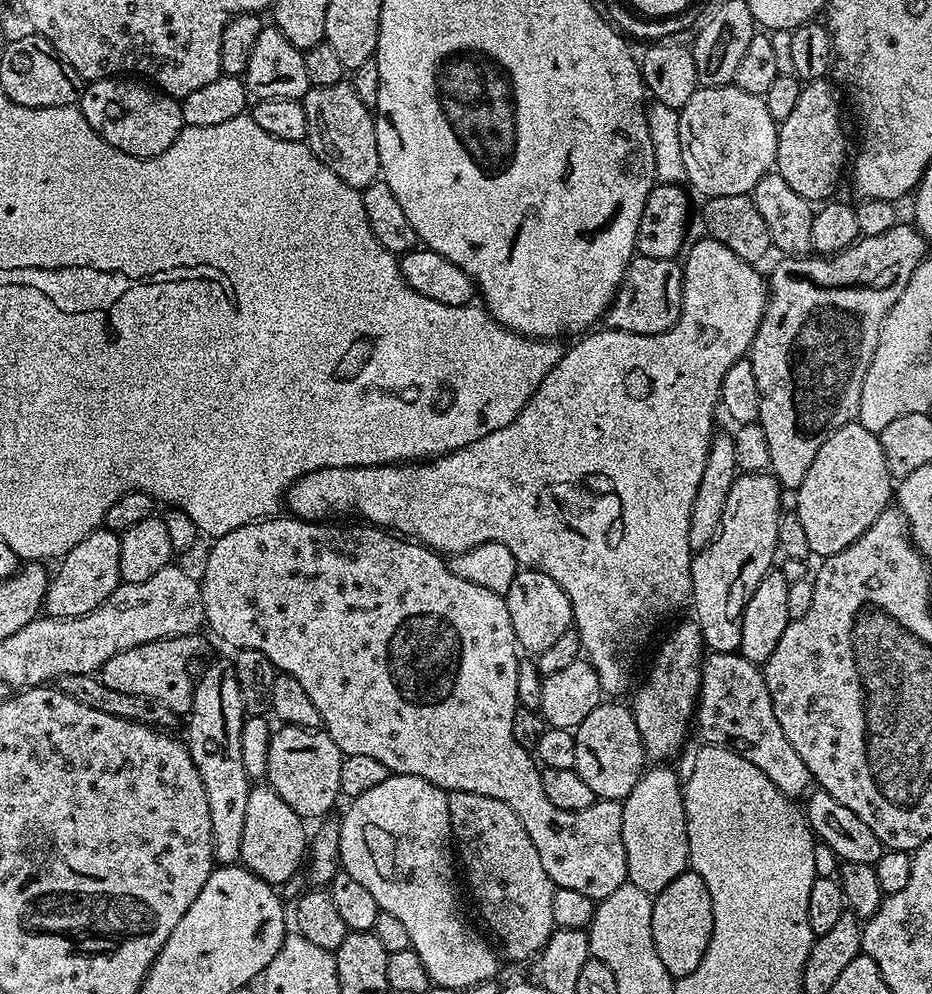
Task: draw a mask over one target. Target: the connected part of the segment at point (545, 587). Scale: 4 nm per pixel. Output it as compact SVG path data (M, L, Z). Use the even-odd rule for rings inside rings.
M535 570L517 571L516 577L508 587L506 599L517 645L525 653L542 653L573 627L570 598L564 593L562 586L558 586L558 582L550 578L550 574L542 574Z

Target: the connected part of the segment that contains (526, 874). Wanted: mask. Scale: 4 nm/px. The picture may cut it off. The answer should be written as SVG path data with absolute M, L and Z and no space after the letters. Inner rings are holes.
M448 792L448 805L450 806L450 822L452 823L452 838L455 851L458 853L459 863L462 865L462 876L468 879L468 888L472 891L474 899L480 903L480 916L488 923L488 928L500 939L500 944L504 947L504 952L512 960L528 960L539 957L540 951L546 946L556 928L554 922L554 898L552 897L554 885L551 878L546 874L546 869L542 867L542 858L538 858L538 850L534 850L534 842L530 842L530 834L526 834L526 826L518 822L518 814L510 810L506 802L498 802L498 798L486 798L482 794L473 792Z

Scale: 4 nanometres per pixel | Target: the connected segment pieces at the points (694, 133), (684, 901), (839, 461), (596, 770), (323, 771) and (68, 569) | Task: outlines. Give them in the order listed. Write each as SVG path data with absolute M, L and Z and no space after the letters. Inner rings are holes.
M700 86L694 94L690 94L690 102L686 102L683 108L679 109L679 113L678 142L680 157L686 166L686 180L701 192L701 197L749 195L754 186L758 186L760 179L773 171L778 150L778 121L770 118L770 110L766 110L763 96L746 94L746 90L735 86L722 88Z
M685 870L678 874L678 878L674 878L674 882L670 882L670 886L655 893L652 901L652 929L658 958L662 958L662 966L666 966L671 976L679 978L698 970L698 962L702 962L702 954L706 954L710 934L714 930L710 890L706 890L706 882L699 872Z
M858 422L834 430L834 434L822 442L822 450L814 454L814 462L810 470L806 470L806 478L802 478L794 496L794 511L798 514L798 522L802 522L813 557L833 556L838 554L838 550L846 550L846 546L858 542L858 538L874 526L874 518L885 512L894 500L894 477L886 466L886 454L882 454L879 435L866 430Z
M602 702L586 719L574 730L576 741L574 742L574 762L576 773L594 790L594 794L601 800L614 800L623 802L634 790L634 786L646 771L646 757L644 755L644 743L638 734L638 726L634 722L634 714L631 707L624 702Z
M285 724L277 727L270 738L266 780L282 798L282 802L286 802L286 806L290 806L290 810L297 812L301 818L309 818L308 816L324 818L329 815L327 812L335 806L336 799L341 799L342 793L338 782L338 774L342 770L343 761L344 756L338 750L338 746L334 746L334 742L328 737L327 732Z
M103 526L95 528L74 550L70 550L59 561L60 569L49 579L48 592L44 595L44 608L49 617L69 620L75 616L85 616L100 608L116 587L120 579L120 538L121 533L111 532Z

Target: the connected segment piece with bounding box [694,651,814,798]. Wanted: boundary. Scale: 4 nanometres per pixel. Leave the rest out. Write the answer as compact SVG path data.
M739 651L705 655L694 724L700 727L700 736L704 739L701 741L705 745L733 748L739 756L746 758L746 762L754 762L754 766L758 766L758 770L762 770L784 796L803 797L813 787L810 770L806 770L802 758L798 758L794 746L790 746L774 714L774 702L770 702L770 690L766 690L763 671Z

